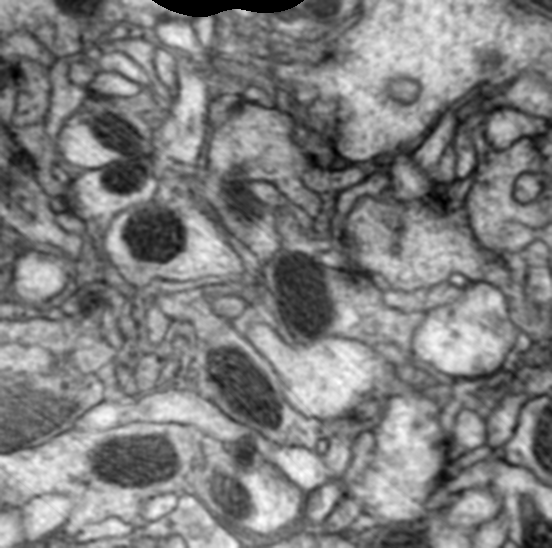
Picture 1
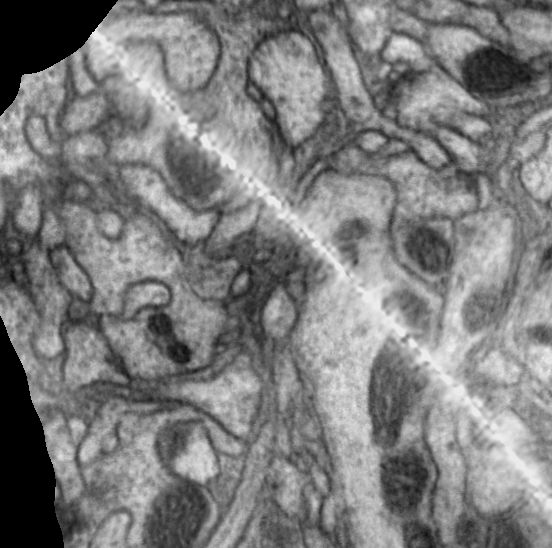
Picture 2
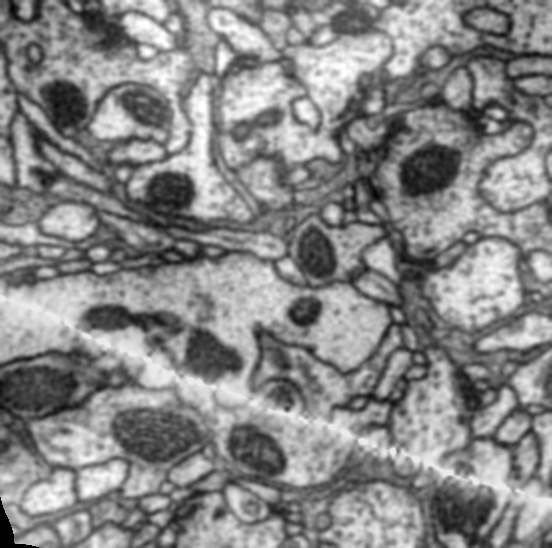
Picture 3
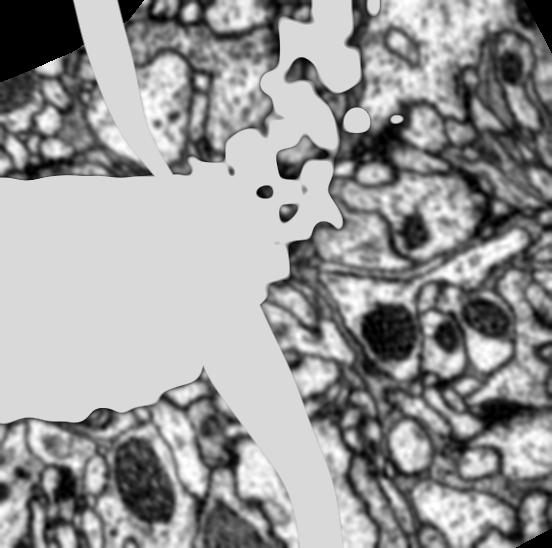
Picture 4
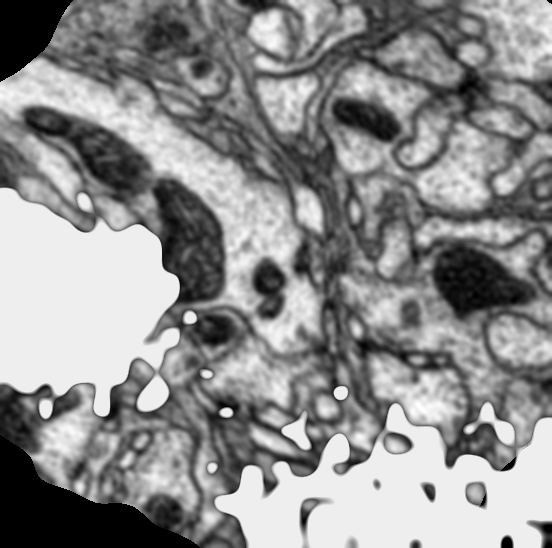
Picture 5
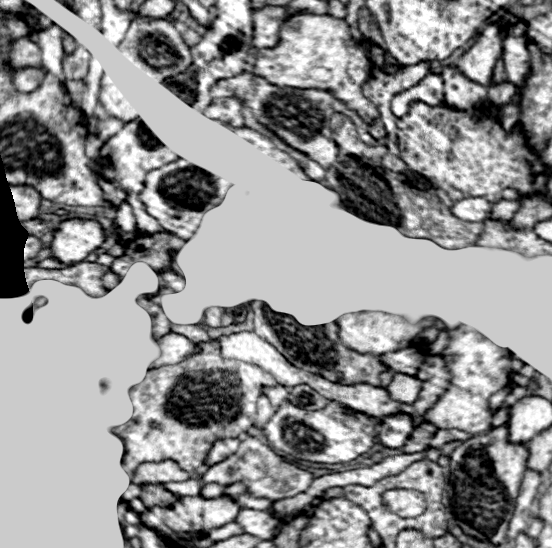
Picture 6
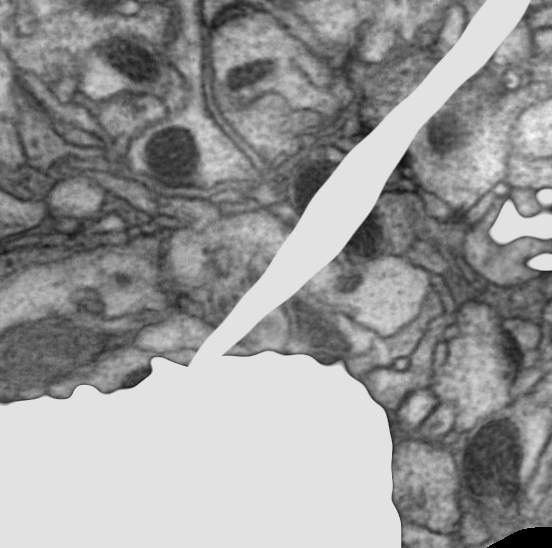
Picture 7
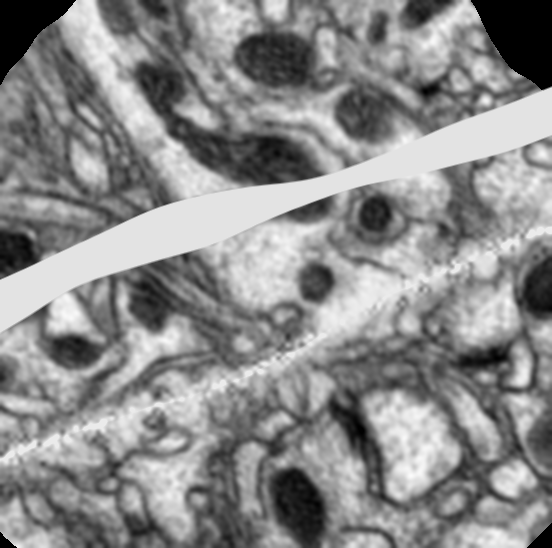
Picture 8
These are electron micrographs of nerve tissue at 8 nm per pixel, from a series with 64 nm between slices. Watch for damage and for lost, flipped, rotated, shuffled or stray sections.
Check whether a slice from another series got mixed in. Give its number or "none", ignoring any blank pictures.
none

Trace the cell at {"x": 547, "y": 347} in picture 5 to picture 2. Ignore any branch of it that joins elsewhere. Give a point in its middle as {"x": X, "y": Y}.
{"x": 192, "y": 48}

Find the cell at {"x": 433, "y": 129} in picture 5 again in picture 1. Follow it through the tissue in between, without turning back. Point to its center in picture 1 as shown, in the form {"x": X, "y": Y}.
{"x": 317, "y": 181}

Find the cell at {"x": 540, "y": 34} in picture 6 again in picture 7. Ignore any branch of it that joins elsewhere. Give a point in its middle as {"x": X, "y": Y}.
{"x": 547, "y": 40}

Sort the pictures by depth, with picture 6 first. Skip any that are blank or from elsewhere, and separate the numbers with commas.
6, 1, 4, 7, 3, 8, 2, 5

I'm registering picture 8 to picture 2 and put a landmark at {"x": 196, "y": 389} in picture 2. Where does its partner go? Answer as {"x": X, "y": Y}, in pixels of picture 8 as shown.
{"x": 135, "y": 363}

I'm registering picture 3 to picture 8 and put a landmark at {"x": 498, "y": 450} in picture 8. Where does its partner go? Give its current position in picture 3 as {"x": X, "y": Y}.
{"x": 542, "y": 329}

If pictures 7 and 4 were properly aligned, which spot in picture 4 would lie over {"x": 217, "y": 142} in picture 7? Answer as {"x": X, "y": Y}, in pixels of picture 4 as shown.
{"x": 374, "y": 287}

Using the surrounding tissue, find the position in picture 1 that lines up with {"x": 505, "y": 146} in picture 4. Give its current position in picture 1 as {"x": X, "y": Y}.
{"x": 273, "y": 57}

